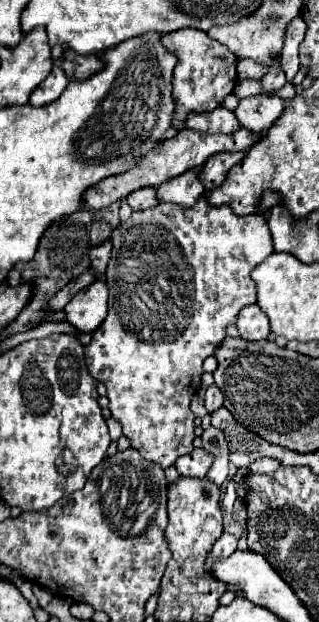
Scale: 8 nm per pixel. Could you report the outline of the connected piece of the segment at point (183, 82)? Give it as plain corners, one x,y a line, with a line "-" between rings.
183,28
183,30
171,32
171,34
163,34
161,44
165,44
165,48
177,56
177,66
173,68
173,102
177,104
177,112
173,114
173,128
183,130
185,120
191,112
209,112
209,110
221,106
225,96
229,96
233,92
235,82
237,82
237,70
235,70
237,56
233,56
233,52
229,52
217,40
209,38
203,30
195,30
195,28

